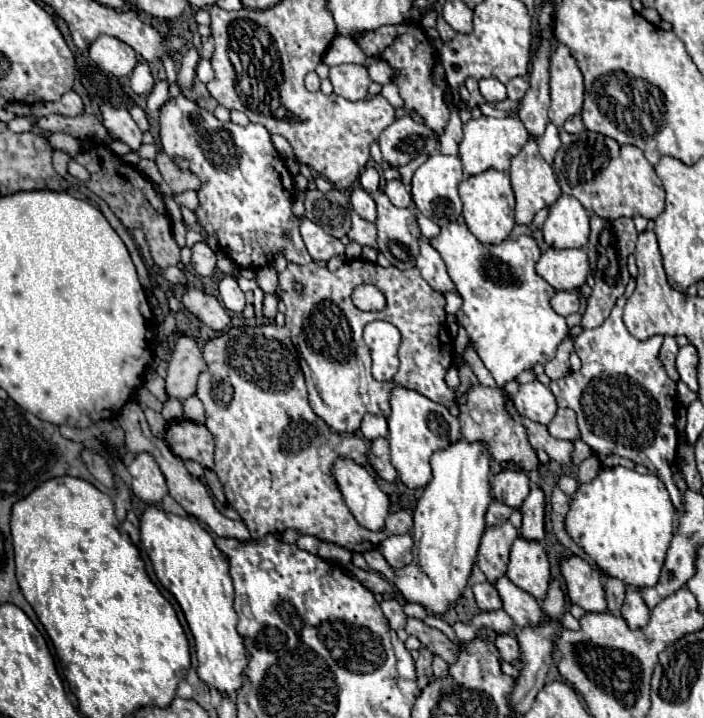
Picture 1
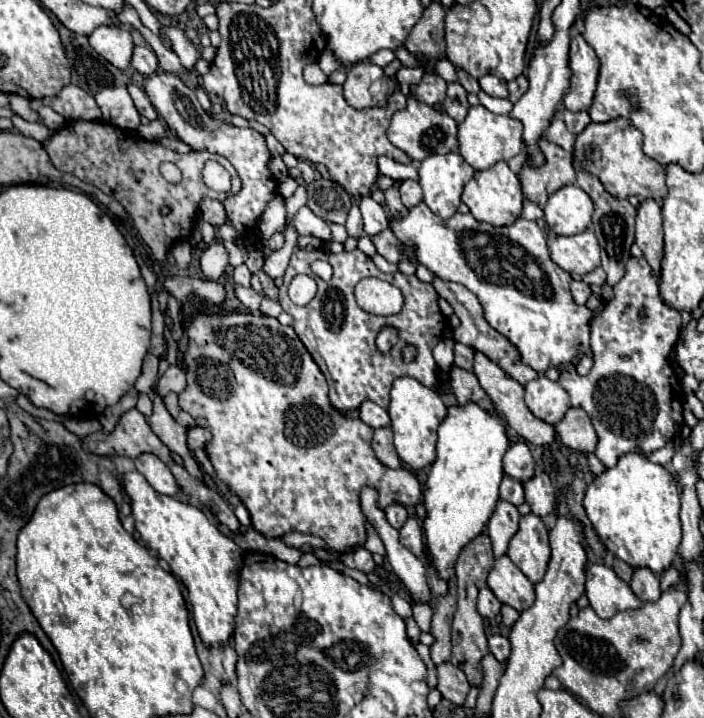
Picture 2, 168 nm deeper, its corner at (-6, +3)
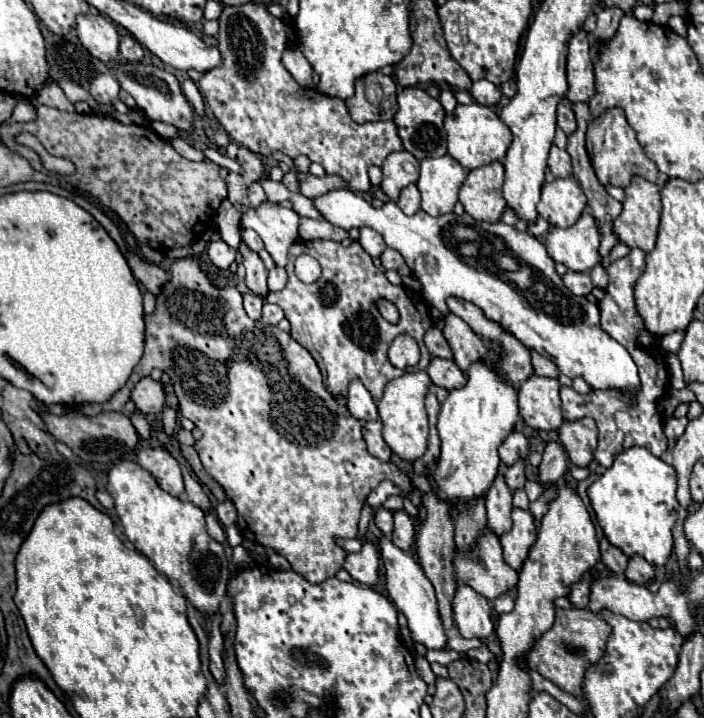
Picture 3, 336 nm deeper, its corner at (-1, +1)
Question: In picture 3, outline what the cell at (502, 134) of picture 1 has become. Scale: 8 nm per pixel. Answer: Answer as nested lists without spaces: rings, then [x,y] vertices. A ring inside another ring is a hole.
[[[470,103],[470,105],[456,105],[452,113],[446,113],[444,129],[448,133],[448,153],[454,157],[464,169],[472,171],[492,161],[504,161],[506,151],[510,147],[510,129],[498,119],[498,113],[492,107]]]

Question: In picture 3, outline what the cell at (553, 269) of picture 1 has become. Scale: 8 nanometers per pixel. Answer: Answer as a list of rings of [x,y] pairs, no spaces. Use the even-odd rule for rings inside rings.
[[[584,211],[582,217],[572,227],[554,227],[546,235],[546,249],[548,255],[556,261],[566,265],[570,271],[586,273],[598,261],[598,245],[600,235],[594,223],[594,217]]]

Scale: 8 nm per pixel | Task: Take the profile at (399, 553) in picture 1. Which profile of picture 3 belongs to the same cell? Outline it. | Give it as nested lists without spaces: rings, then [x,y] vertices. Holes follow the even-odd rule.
[[[394,511],[394,533],[392,533],[392,543],[400,547],[402,551],[412,551],[416,537],[414,521],[406,511]]]

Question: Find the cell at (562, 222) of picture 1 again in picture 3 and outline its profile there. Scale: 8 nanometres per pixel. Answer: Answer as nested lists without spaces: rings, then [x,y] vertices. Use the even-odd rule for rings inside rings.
[[[556,179],[554,183],[544,183],[542,199],[538,203],[538,215],[544,217],[552,227],[572,227],[586,209],[586,195],[574,183],[574,179]]]

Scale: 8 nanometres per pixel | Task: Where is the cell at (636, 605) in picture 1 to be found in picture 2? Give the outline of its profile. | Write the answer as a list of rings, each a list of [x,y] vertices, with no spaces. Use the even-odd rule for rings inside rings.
[[[639,567],[633,573],[631,589],[635,591],[635,595],[641,601],[657,601],[659,599],[659,593],[661,593],[659,575],[651,573],[651,569],[647,569],[647,567]]]

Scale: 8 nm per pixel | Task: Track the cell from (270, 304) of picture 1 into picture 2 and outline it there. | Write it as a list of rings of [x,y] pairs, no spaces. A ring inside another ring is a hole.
[[[261,269],[259,271],[259,281],[261,281],[261,285],[263,285],[263,293],[267,295],[267,297],[271,297],[271,299],[277,299],[277,293],[279,293],[279,289],[275,287],[275,283],[273,283],[273,279]]]

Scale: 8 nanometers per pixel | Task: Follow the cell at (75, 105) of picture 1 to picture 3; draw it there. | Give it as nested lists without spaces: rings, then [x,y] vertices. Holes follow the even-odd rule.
[[[46,83],[46,87],[42,87],[42,91],[38,91],[34,97],[32,97],[34,103],[42,103],[42,105],[48,105],[48,107],[56,107],[60,111],[68,111],[68,113],[76,113],[74,105],[66,99],[62,87],[58,83]]]

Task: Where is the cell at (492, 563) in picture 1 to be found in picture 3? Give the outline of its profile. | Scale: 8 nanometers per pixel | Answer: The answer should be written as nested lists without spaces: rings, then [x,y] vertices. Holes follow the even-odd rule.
[[[498,475],[492,487],[486,493],[486,511],[488,511],[488,529],[494,535],[502,537],[512,527],[512,493],[508,491],[502,475]]]

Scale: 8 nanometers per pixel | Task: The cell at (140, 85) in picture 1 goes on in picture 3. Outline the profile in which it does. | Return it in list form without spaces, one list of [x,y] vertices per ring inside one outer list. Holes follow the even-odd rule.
[[[126,35],[120,39],[120,55],[130,63],[138,63],[138,61],[142,61],[144,51],[142,51],[142,45],[134,37]]]

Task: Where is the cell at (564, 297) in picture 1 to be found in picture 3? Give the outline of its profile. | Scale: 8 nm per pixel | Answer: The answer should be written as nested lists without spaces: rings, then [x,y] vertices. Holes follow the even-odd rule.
[[[568,271],[564,277],[564,285],[574,293],[574,295],[588,295],[592,291],[592,281],[588,277],[588,273],[576,273],[576,271]]]

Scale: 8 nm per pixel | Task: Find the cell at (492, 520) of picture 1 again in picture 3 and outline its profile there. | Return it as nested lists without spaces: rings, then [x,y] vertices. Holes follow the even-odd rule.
[[[522,459],[522,461],[518,461],[512,467],[502,471],[504,473],[504,481],[506,481],[506,485],[508,485],[508,489],[512,493],[518,491],[518,489],[524,489],[524,481],[526,481],[526,471],[524,469],[526,469],[526,461]]]

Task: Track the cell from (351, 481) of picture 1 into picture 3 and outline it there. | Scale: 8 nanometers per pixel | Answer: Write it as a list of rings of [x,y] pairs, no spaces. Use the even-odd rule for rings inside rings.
[[[386,535],[378,539],[378,549],[380,549],[380,559],[386,567],[386,591],[396,605],[398,611],[402,611],[408,619],[408,627],[412,631],[414,641],[424,643],[428,649],[442,649],[446,645],[446,633],[438,615],[438,603],[434,597],[434,587],[424,575],[420,563],[408,555],[406,551],[398,549]]]

